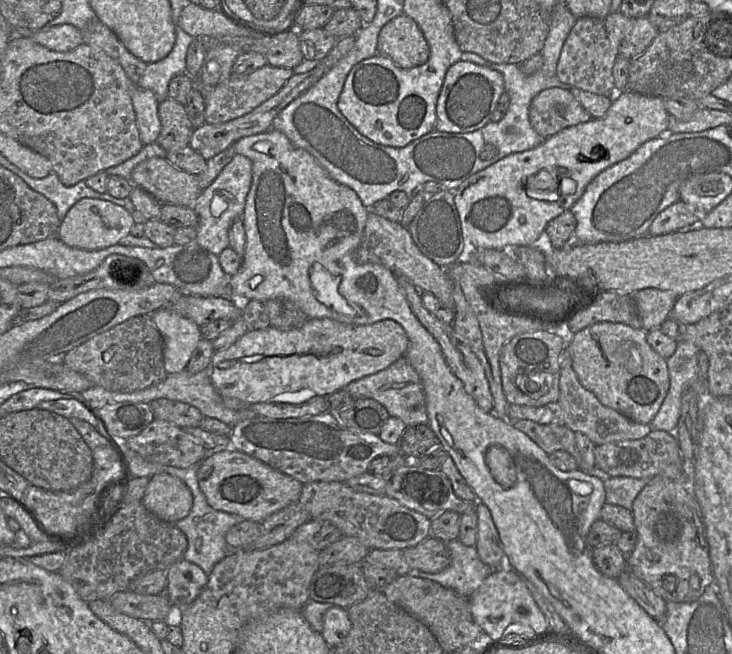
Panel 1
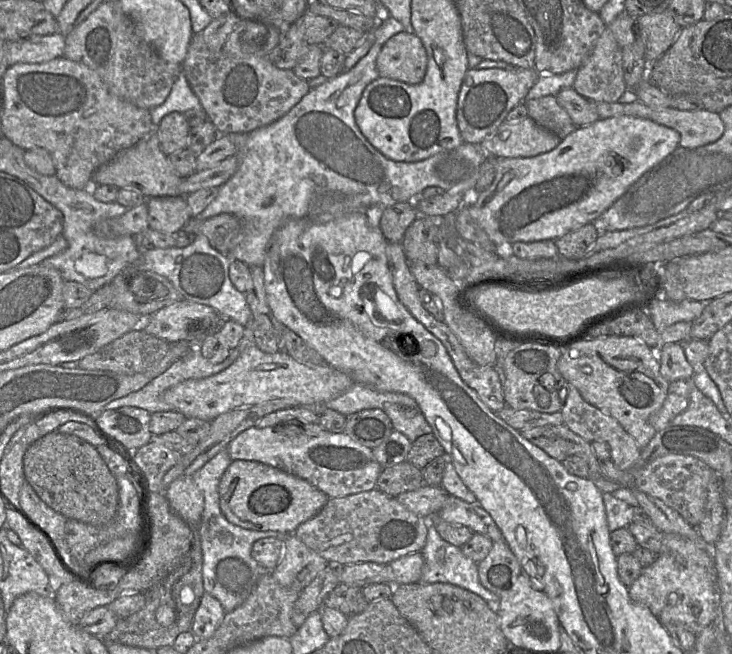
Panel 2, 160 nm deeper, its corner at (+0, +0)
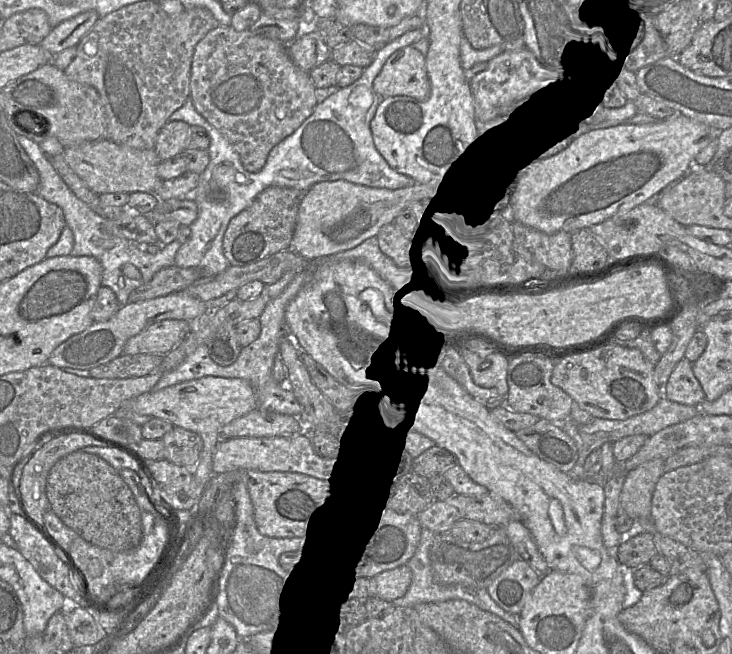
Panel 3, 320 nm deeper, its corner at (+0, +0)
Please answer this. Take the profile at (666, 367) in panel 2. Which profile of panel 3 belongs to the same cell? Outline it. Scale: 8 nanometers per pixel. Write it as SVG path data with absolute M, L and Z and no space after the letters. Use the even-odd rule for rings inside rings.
M682 358L673 369L664 387L664 395L671 401L698 406L706 400L705 393L692 371L692 363Z

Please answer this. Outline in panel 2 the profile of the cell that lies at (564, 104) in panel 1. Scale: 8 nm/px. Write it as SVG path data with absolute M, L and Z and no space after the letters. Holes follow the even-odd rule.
M554 95L535 98L522 103L525 103L527 107L529 118L561 139L578 128Z

